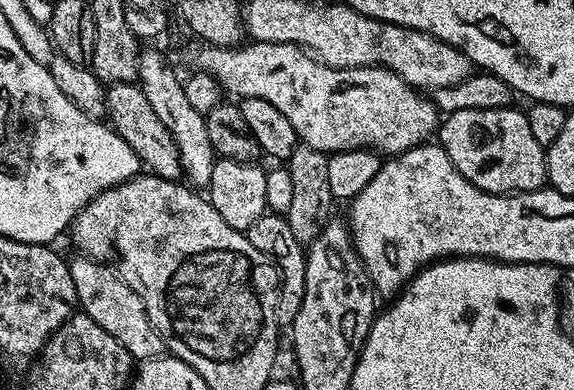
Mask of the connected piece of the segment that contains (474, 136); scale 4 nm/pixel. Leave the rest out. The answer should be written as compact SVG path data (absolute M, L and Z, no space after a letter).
M522 108L453 111L442 118L437 141L453 159L453 167L481 191L497 194L533 193L547 185L545 147L533 139L529 119Z

